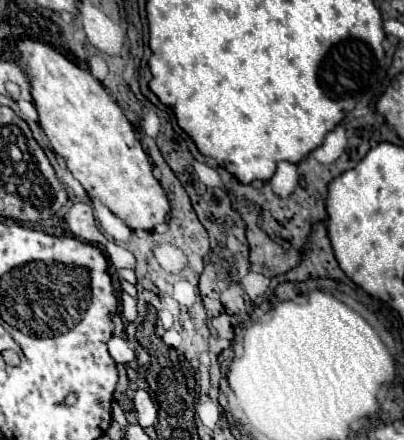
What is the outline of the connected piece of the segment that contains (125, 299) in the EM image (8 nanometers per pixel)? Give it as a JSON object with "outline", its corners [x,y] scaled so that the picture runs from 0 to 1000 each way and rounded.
{"outline":[[[300,666],[300,711],[314,730],[334,730],[334,680],[314,666]]]}

